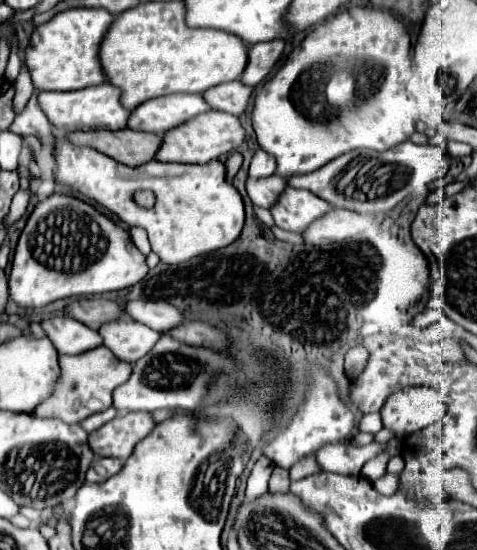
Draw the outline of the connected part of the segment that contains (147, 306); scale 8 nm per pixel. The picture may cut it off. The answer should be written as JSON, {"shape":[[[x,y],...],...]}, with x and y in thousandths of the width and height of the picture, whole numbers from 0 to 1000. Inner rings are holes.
{"shape":[[[266,547],[258,555],[258,565],[279,584],[312,591],[333,605],[371,595],[388,580],[371,562],[363,562],[363,555],[346,555],[342,547]]]}

